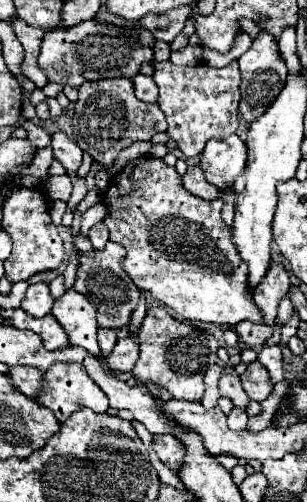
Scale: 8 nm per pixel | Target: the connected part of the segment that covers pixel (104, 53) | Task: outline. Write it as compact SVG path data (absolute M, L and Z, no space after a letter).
M84 21L74 27L60 27L48 31L40 45L38 65L46 73L48 81L60 85L80 87L84 81L96 81L104 77L134 77L140 65L152 59L152 49L138 43L138 35L126 27L106 25L98 21Z

